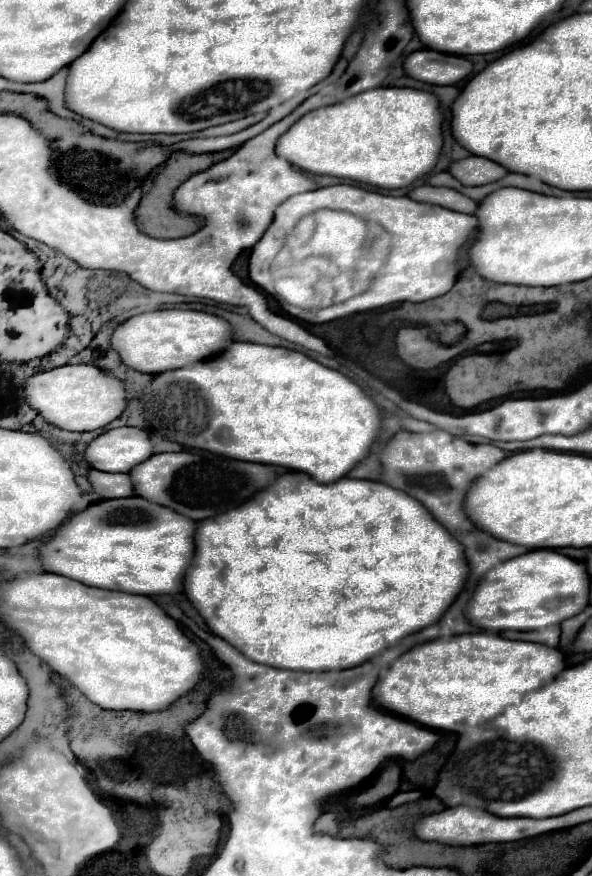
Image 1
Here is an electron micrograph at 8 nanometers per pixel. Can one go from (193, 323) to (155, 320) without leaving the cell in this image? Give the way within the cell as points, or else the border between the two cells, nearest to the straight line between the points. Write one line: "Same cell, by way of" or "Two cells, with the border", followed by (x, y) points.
Same cell, by way of (174, 319)

